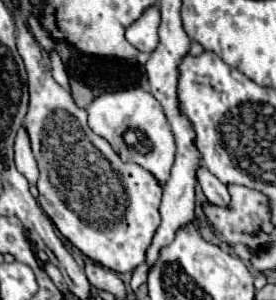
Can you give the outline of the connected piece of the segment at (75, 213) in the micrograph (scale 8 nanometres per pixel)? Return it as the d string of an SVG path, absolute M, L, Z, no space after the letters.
M16 21L16 27L18 27L18 53L22 55L24 59L24 65L26 65L26 71L28 71L28 87L30 87L30 109L26 113L26 131L30 135L30 141L32 141L32 151L34 151L34 157L38 161L38 169L40 169L40 177L38 177L38 191L40 191L40 197L38 197L38 203L40 207L44 209L44 213L52 219L52 223L58 227L58 231L70 241L74 243L84 255L98 255L98 263L104 263L104 267L116 271L116 273L130 273L134 271L140 263L144 263L144 255L146 255L146 249L148 249L148 243L152 241L152 235L156 231L156 227L160 225L160 213L158 213L158 207L160 207L160 197L162 197L162 187L156 183L156 179L152 179L152 175L148 175L148 171L144 171L140 165L136 163L124 163L116 153L114 149L110 147L110 143L102 137L98 137L86 123L86 111L80 109L74 101L72 101L72 95L62 89L50 75L50 69L46 67L44 63L44 55L40 51L40 45L36 43L36 39L32 37L32 33L28 31L26 23L24 21Z

